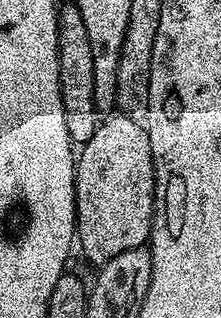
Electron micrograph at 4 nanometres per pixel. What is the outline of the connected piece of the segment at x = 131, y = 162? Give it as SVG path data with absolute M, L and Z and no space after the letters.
M109 114L100 121L86 144L80 145L75 156L77 170L77 231L76 243L93 266L105 264L123 250L135 250L149 239L153 225L153 199L155 198L155 166L151 154L148 127L140 120L120 114Z

